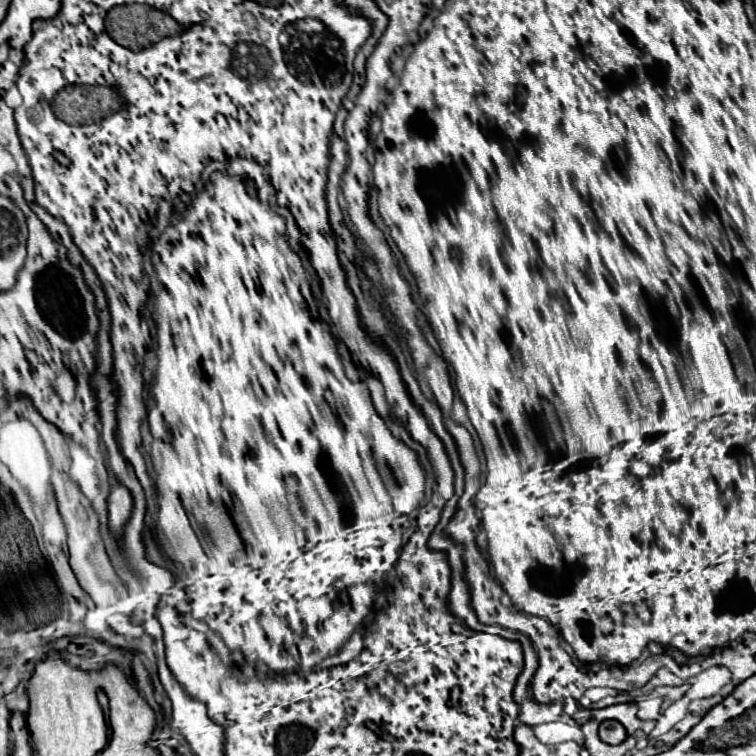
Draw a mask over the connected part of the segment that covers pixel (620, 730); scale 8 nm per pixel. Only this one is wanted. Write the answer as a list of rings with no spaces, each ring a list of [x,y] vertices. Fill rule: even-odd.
[[[609,719],[609,721],[603,721],[599,725],[599,737],[601,737],[601,741],[605,741],[609,745],[619,745],[621,741],[625,741],[627,731],[619,721]]]

